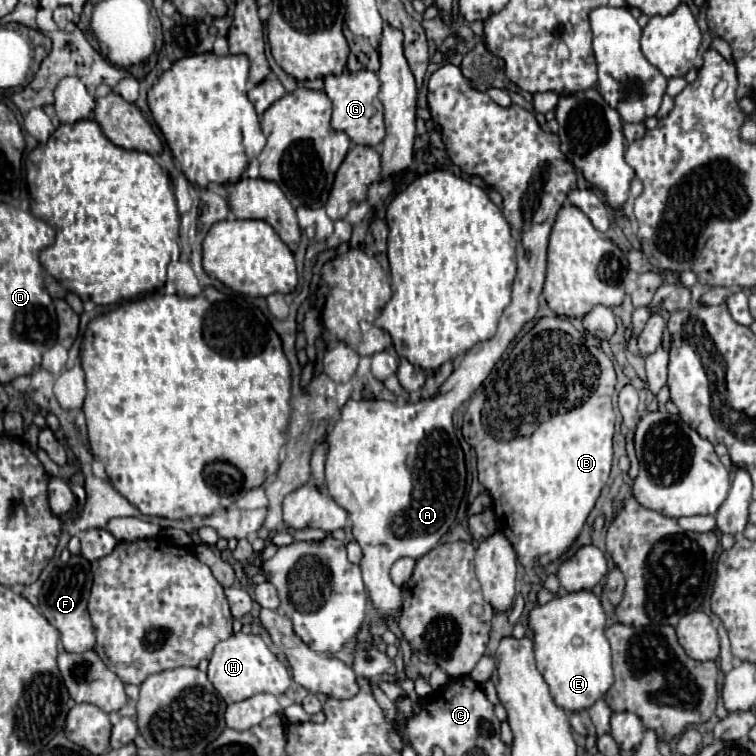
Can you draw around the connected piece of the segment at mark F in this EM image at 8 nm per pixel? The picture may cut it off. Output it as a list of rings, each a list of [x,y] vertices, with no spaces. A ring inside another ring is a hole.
[[[72,556],[64,566],[56,568],[42,586],[40,610],[46,616],[46,620],[54,628],[58,628],[60,640],[62,640],[62,646],[66,652],[80,654],[80,652],[92,650],[92,646],[96,642],[92,624],[90,624],[90,616],[86,612],[90,586],[92,586],[92,572],[90,572],[90,562],[84,560],[84,556]]]

